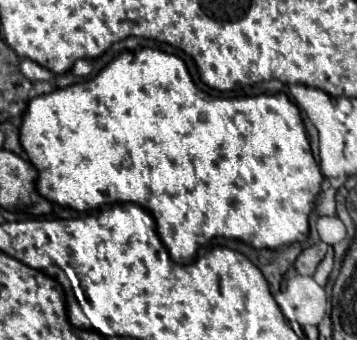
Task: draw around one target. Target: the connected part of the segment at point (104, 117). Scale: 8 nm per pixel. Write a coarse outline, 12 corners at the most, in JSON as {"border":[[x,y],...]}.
{"border":[[124,51],[32,99],[36,189],[304,243],[324,175],[284,93],[212,97]]}

